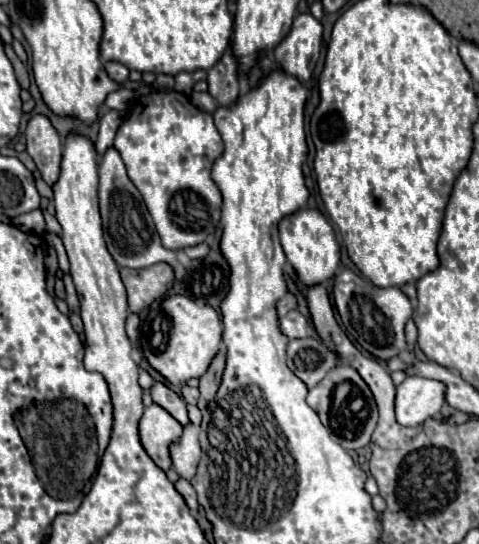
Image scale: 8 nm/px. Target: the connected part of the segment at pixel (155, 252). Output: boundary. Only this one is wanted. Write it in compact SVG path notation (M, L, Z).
M113 147L103 155L99 163L99 205L101 205L101 217L103 217L105 243L119 267L143 269L161 261L177 265L177 253L161 245L161 237L155 229L155 223L139 191L133 187L131 179L127 177L125 165L121 163L121 157L117 155Z

